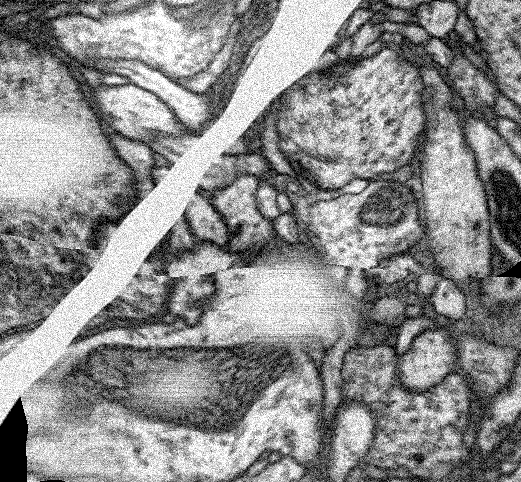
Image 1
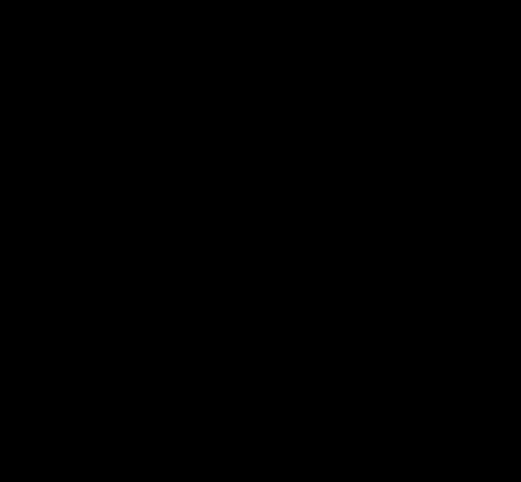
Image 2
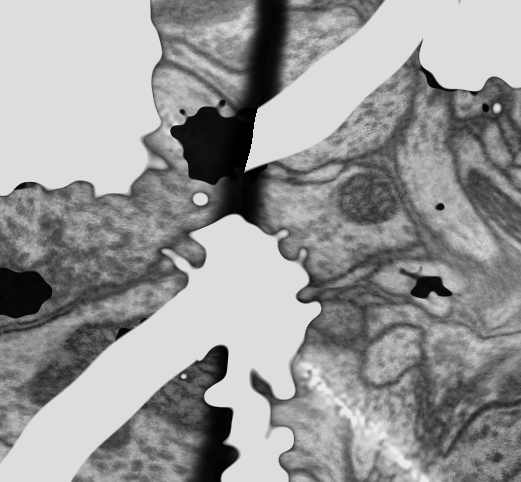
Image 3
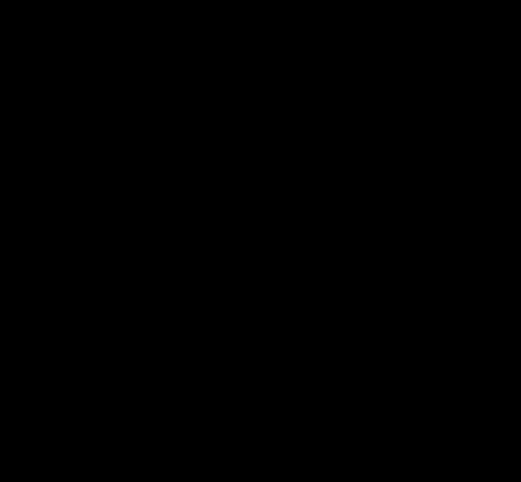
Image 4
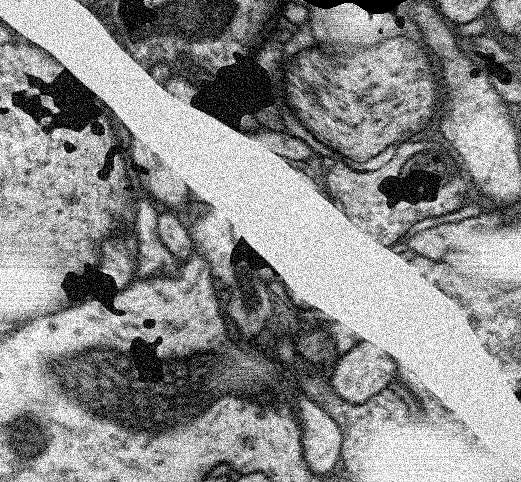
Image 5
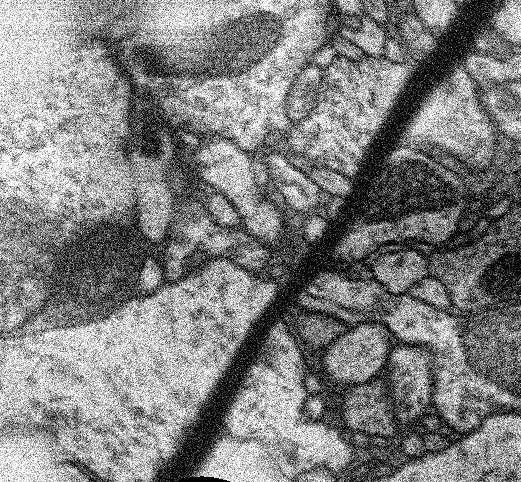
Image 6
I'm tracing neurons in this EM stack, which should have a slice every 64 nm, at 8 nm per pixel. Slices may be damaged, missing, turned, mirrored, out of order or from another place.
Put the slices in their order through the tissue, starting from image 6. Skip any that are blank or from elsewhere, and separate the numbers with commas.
6, 5, 3, 1

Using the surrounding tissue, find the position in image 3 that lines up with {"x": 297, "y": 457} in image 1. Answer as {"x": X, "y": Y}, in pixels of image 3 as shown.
{"x": 312, "y": 469}

